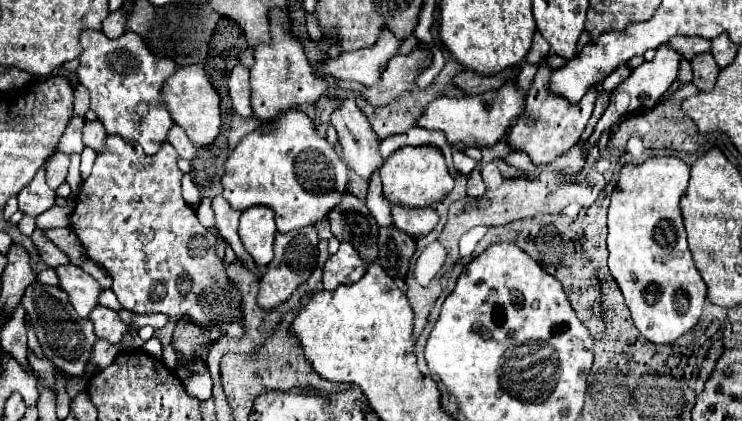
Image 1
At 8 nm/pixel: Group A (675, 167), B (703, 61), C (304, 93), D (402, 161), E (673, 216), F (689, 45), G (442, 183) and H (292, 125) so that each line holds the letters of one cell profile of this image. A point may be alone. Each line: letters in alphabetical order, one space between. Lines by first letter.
A E
B
C
D G
F
H

